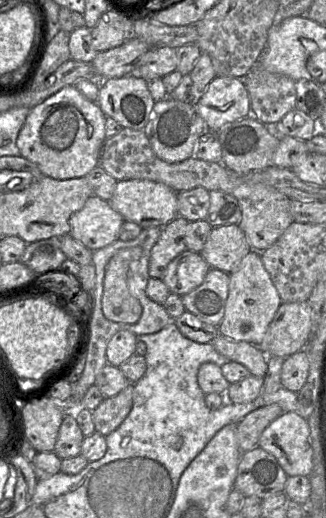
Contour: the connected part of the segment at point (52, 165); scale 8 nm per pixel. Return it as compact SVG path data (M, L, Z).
M74 85L66 86L30 109L16 139L21 156L34 163L43 176L57 180L85 177L99 164L105 136L106 116L96 102L87 99Z

